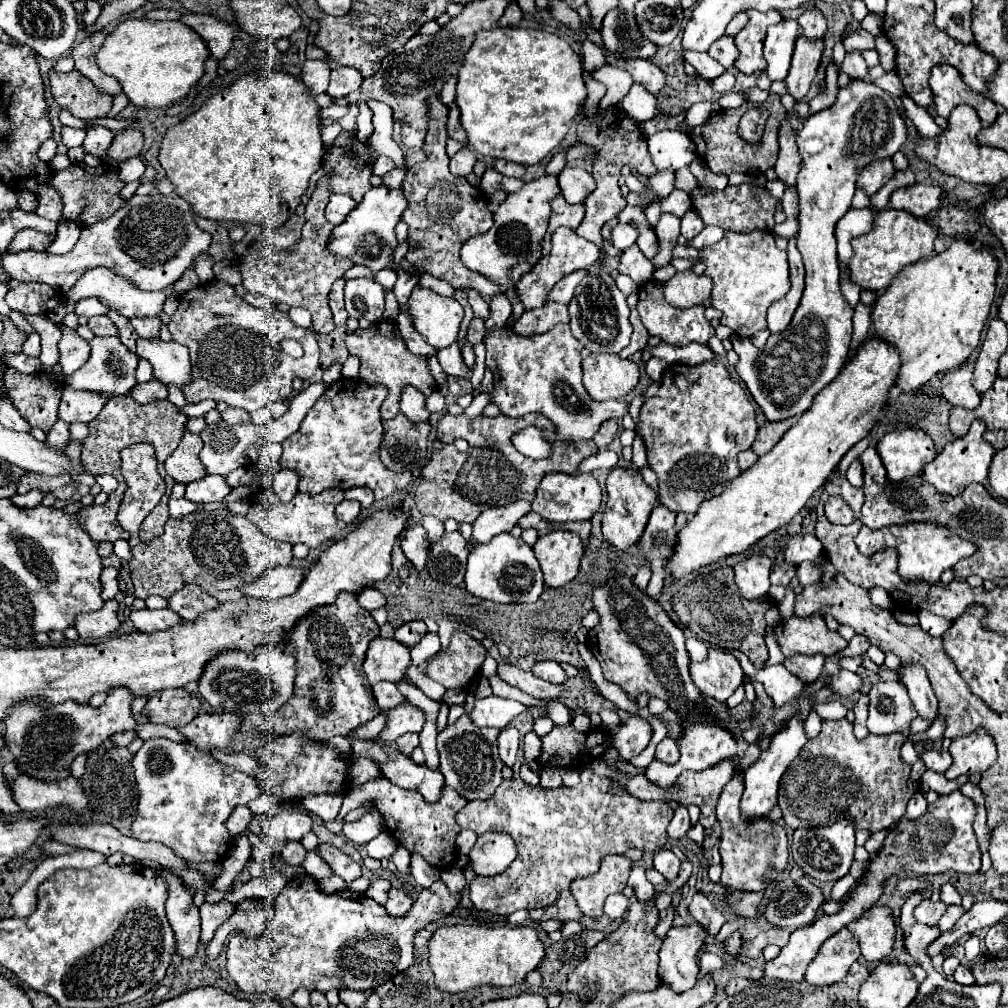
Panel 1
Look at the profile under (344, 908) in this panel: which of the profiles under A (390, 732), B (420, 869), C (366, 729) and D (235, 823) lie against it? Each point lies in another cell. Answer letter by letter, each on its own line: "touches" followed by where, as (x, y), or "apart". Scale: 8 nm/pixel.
A: apart
B: touches (432, 883)
C: apart
D: apart

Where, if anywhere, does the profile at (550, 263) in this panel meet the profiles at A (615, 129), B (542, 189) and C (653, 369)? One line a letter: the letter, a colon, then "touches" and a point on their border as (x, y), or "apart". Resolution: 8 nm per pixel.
A: touches (588, 240)
B: touches (537, 262)
C: apart

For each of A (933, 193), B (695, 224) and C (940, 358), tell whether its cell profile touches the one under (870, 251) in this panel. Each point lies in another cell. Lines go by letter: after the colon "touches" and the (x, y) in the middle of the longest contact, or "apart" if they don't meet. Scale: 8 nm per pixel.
A: touches (908, 212)
B: apart
C: touches (904, 269)

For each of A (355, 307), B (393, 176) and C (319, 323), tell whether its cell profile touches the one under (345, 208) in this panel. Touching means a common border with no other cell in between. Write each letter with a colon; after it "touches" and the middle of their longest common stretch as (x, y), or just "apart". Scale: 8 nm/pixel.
A: apart
B: apart
C: touches (324, 213)

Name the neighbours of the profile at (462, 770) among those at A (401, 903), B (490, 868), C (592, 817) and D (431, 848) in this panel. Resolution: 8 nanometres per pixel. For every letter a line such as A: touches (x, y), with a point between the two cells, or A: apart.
A: apart
B: apart
C: touches (488, 797)
D: touches (456, 791)

